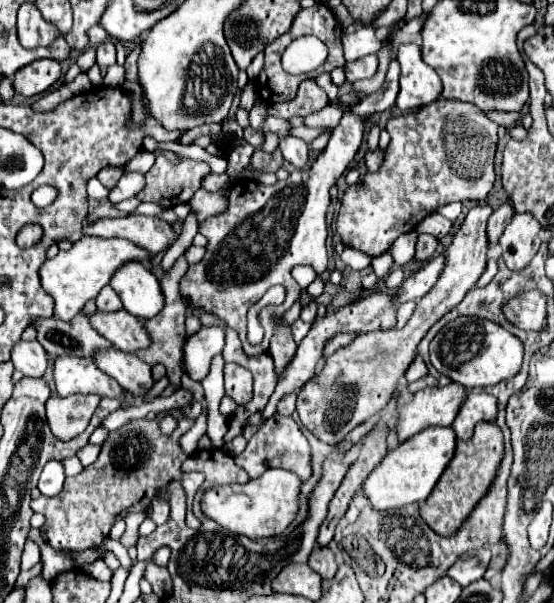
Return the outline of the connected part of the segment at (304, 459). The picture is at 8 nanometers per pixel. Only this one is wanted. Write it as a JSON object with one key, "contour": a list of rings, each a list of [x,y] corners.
{"contour":[[[274,415],[268,421],[264,421],[260,427],[260,431],[254,433],[246,445],[246,449],[234,457],[236,465],[242,467],[250,479],[256,479],[258,475],[262,475],[268,467],[282,467],[282,469],[290,469],[294,471],[302,481],[310,479],[312,475],[312,451],[308,445],[308,439],[302,435],[302,431],[298,429],[296,421],[292,417],[284,417],[284,415]]]}

